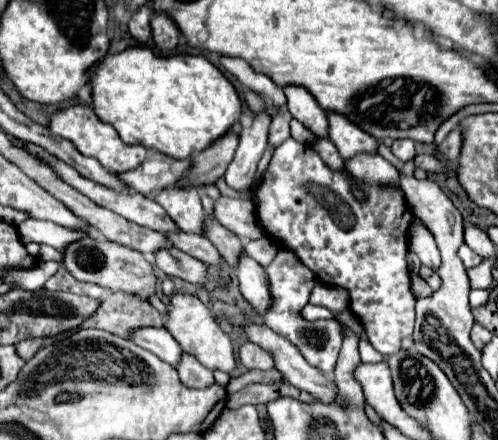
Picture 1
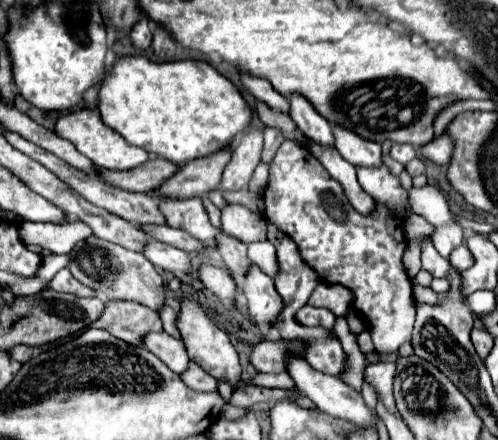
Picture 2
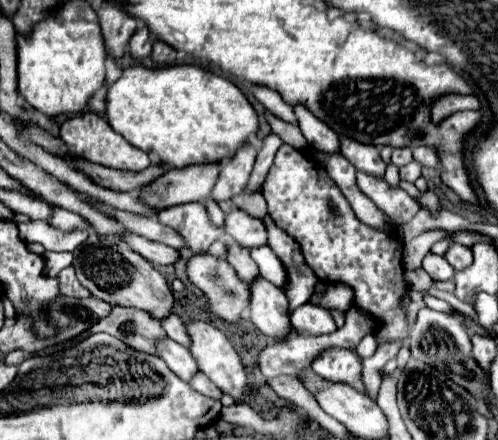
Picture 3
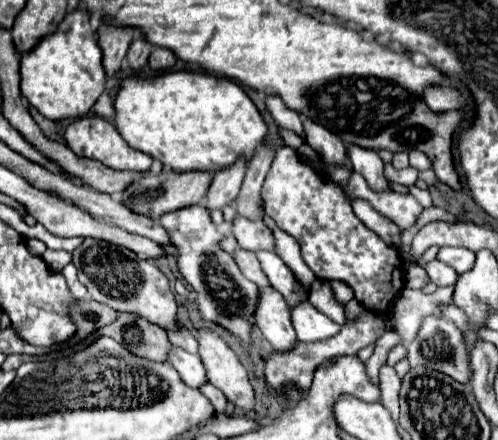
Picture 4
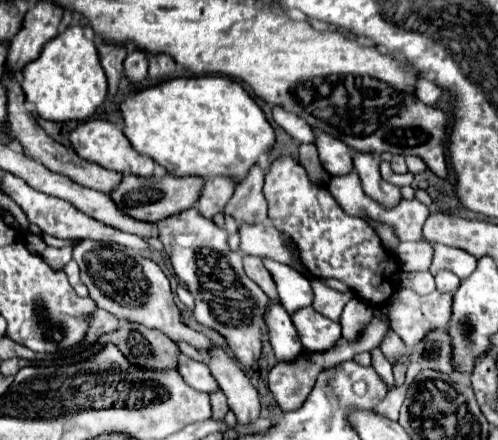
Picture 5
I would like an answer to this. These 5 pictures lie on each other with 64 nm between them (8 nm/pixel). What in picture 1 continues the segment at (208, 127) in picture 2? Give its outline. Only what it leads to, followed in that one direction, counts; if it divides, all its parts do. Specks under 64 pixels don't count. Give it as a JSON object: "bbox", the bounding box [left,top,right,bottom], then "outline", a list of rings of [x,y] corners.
{"bbox":[88,46,242,160],"outline":[[[130,46],[124,52],[106,54],[104,60],[90,68],[88,74],[92,84],[94,112],[100,120],[112,124],[126,144],[156,148],[158,152],[178,160],[192,158],[196,152],[202,152],[240,120],[242,104],[234,86],[210,60],[200,54],[156,56],[148,46]]]}

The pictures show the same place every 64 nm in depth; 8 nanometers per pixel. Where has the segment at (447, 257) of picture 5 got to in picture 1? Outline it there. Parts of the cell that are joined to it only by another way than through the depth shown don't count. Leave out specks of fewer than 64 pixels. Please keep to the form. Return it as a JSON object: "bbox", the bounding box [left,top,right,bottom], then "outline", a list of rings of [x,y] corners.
{"bbox":[458,244,482,268],"outline":[[[462,244],[460,246],[460,250],[458,250],[458,256],[462,258],[462,262],[464,262],[464,266],[466,268],[472,268],[472,266],[478,266],[480,262],[482,262],[482,258],[478,256],[478,254],[474,254],[466,244]]]}

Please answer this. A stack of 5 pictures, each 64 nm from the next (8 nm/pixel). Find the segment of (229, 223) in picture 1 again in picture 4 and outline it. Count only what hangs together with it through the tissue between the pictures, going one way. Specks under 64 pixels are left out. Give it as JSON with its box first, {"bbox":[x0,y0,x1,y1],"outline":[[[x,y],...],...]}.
{"bbox":[232,216,272,252],"outline":[[[236,216],[232,220],[232,236],[236,238],[238,246],[250,252],[270,250],[272,248],[272,232],[262,220],[248,220],[244,216]]]}

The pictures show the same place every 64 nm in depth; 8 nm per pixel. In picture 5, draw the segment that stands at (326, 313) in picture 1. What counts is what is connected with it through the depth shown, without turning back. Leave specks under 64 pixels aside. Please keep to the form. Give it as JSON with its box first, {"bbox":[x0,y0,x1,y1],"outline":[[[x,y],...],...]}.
{"bbox":[292,306,342,352],"outline":[[[310,306],[296,310],[292,314],[292,322],[298,330],[302,346],[310,352],[328,350],[342,334],[342,328],[338,322],[332,322],[330,318],[318,314]]]}

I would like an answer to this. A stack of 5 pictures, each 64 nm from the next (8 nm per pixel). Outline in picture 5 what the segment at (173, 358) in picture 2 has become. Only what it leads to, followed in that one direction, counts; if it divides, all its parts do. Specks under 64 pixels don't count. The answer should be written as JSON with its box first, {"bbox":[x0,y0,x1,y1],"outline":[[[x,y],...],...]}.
{"bbox":[178,354,216,392],"outline":[[[178,354],[178,372],[194,390],[212,392],[212,388],[216,388],[216,382],[212,380],[212,374],[208,372],[208,366],[204,362],[196,362],[184,354]]]}

